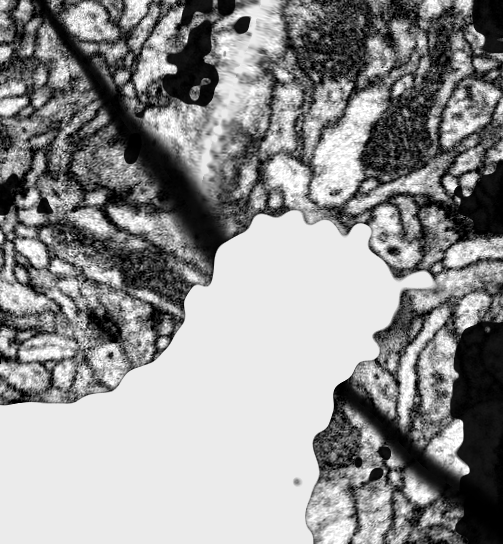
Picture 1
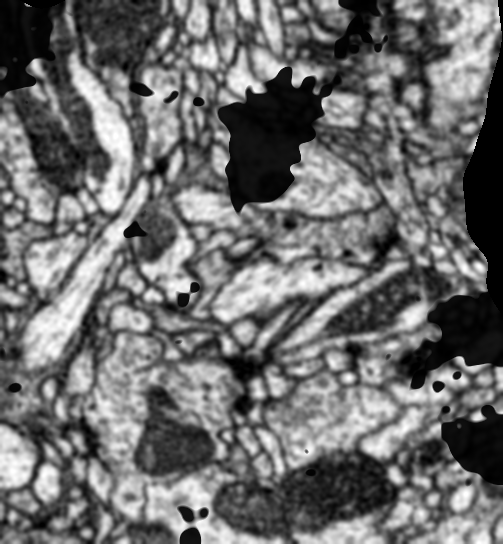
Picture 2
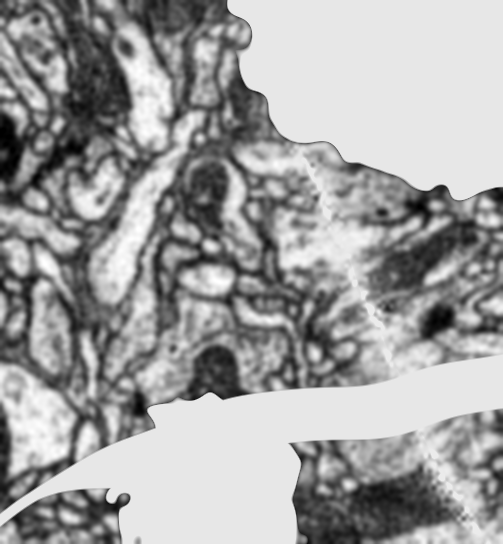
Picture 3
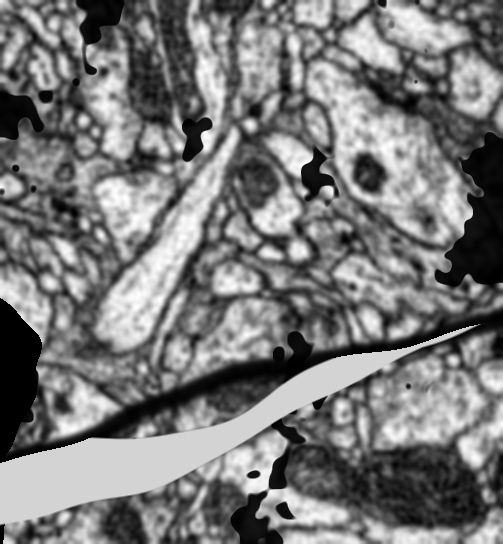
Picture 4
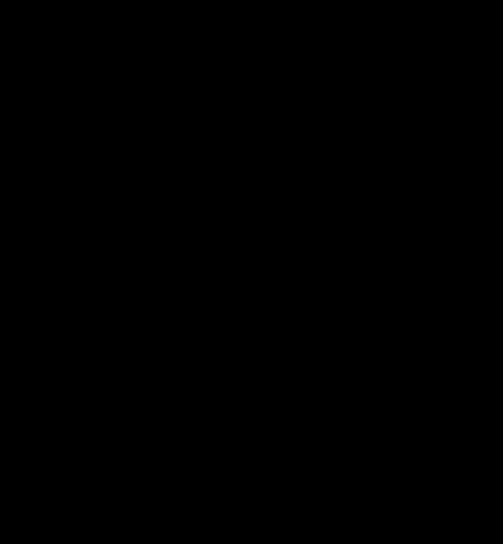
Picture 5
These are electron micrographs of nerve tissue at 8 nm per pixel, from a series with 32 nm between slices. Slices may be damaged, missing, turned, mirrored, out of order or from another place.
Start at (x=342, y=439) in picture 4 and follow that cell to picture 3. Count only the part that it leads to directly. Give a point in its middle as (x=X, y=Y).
(x=331, y=468)

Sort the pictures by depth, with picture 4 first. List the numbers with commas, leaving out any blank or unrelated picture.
4, 2, 3, 1

